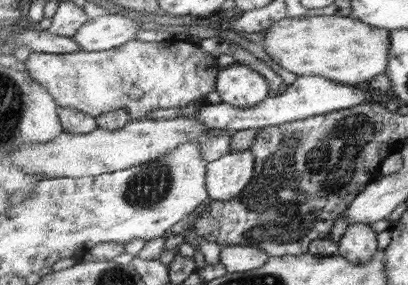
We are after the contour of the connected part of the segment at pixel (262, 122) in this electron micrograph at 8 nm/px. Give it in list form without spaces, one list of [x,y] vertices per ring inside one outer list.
[[[301,76],[297,77],[283,93],[272,93],[255,107],[238,108],[224,101],[218,104],[204,103],[195,116],[210,129],[219,128],[228,131],[248,130],[252,128],[265,129],[364,104],[366,100],[377,102],[373,95],[374,93],[367,89],[362,90],[362,86],[342,84],[341,82],[328,80],[322,76]]]

